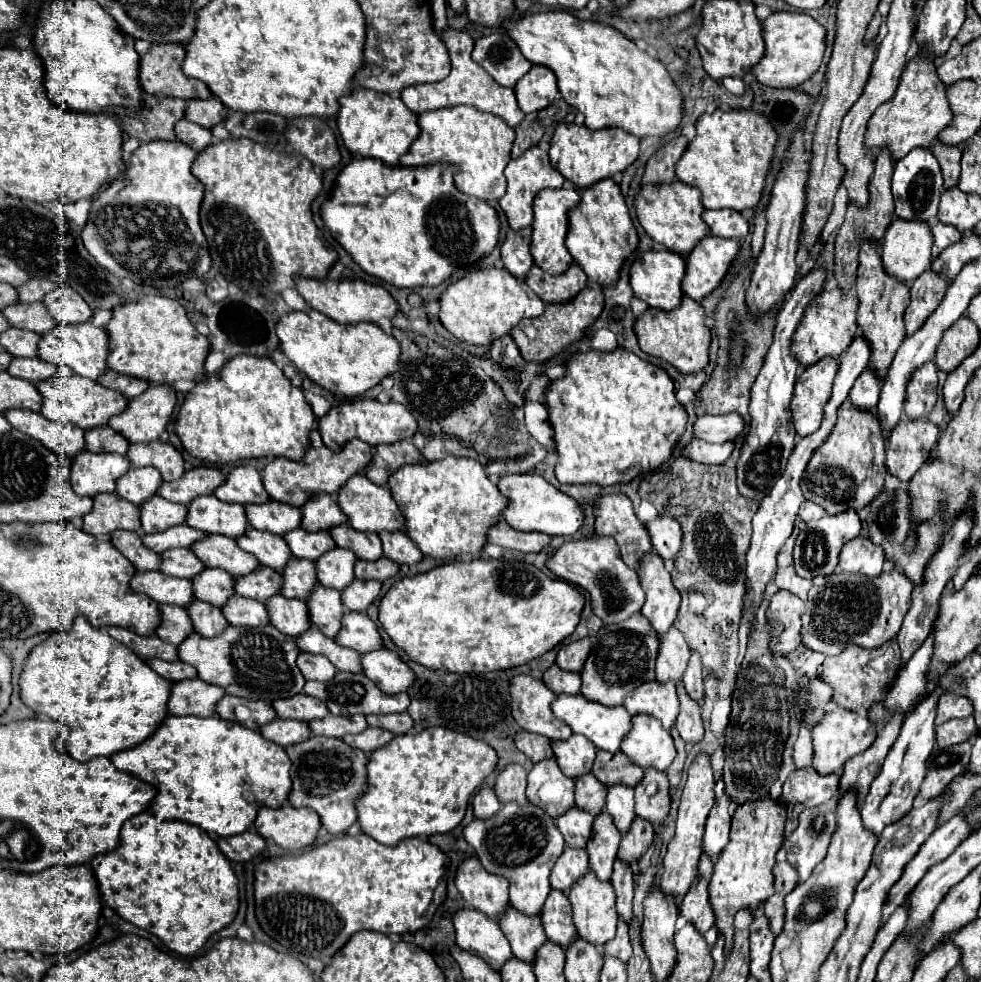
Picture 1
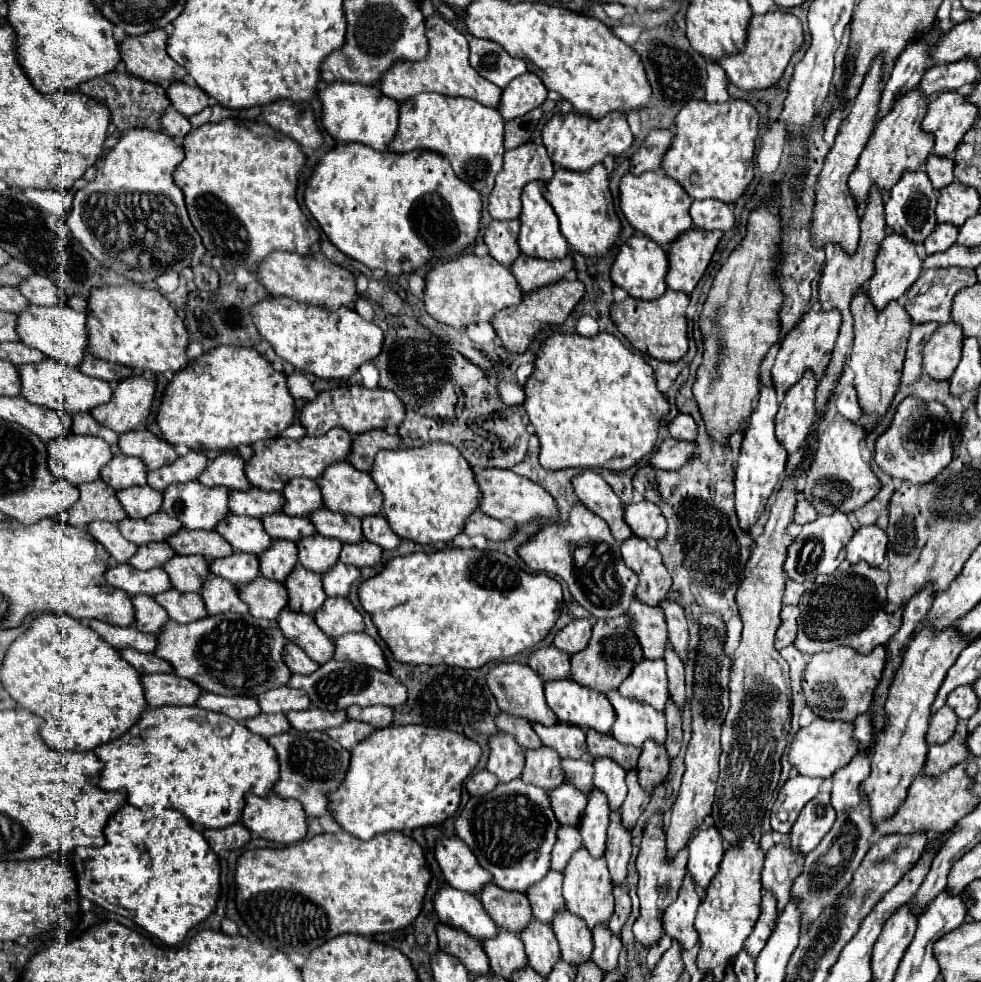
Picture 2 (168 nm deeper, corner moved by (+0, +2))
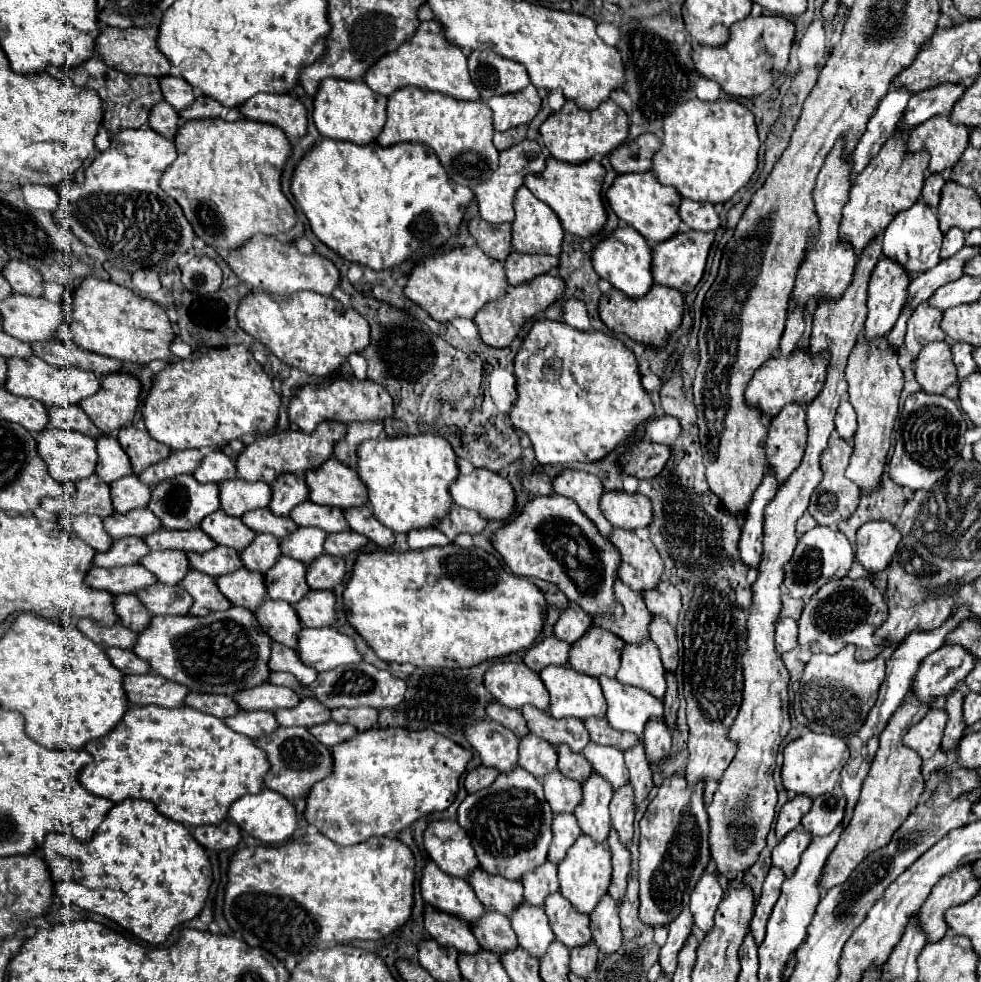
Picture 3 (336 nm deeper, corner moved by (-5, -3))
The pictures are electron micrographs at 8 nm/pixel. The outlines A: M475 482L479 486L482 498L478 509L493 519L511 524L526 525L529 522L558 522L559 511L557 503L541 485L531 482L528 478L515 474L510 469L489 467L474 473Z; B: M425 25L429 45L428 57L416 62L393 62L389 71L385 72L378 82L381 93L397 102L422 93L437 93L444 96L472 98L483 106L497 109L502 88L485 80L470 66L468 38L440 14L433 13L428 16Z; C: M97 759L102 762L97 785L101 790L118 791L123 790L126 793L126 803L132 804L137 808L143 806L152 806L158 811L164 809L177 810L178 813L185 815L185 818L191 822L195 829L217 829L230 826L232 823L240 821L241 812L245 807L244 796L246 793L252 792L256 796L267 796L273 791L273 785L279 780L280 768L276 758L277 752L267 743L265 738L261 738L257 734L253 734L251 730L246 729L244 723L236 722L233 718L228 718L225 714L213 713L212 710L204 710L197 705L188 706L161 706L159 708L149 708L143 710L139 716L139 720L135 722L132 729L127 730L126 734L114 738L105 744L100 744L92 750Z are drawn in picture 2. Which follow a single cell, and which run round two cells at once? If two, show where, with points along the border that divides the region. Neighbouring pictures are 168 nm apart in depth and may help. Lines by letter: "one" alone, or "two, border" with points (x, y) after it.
A: one
B: one
C: one

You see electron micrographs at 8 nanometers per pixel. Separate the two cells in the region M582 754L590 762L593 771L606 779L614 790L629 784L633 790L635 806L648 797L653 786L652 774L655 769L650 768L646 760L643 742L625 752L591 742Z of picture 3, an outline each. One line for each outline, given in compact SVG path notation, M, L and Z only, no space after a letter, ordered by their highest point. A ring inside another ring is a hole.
M591 742L582 753L590 762L593 771L606 779L614 790L629 784L627 767L623 752L613 747L598 746Z
M643 742L634 747L633 750L623 752L623 754L629 785L634 794L634 803L635 806L638 806L648 797L648 793L651 792L653 786L652 774L655 769L650 768L650 764L646 760Z

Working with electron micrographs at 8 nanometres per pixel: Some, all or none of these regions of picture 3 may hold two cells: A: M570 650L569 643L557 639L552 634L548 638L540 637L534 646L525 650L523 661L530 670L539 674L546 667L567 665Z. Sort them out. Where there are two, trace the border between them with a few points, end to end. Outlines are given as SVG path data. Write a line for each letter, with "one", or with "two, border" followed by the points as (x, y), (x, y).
A: one

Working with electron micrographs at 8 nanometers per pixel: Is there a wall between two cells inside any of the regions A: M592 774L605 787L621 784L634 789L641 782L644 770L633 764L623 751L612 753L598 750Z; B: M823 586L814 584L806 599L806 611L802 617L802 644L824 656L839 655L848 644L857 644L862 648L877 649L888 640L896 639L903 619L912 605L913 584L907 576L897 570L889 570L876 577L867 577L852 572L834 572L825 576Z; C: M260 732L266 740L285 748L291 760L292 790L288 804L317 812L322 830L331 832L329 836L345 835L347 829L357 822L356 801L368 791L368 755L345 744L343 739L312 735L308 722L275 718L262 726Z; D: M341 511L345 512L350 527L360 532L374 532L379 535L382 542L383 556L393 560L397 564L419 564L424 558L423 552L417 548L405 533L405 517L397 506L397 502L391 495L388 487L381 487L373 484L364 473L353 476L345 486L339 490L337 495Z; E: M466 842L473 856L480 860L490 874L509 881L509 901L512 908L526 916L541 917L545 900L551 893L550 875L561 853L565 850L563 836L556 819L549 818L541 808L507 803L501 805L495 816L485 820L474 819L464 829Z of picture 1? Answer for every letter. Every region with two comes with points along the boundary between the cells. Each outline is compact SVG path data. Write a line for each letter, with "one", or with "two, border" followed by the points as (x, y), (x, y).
A: one
B: one
C: two, border (312, 735), (304, 741), (292, 743), (285, 748)
D: two, border (404, 532), (402, 530), (381, 531), (377, 534)
E: one

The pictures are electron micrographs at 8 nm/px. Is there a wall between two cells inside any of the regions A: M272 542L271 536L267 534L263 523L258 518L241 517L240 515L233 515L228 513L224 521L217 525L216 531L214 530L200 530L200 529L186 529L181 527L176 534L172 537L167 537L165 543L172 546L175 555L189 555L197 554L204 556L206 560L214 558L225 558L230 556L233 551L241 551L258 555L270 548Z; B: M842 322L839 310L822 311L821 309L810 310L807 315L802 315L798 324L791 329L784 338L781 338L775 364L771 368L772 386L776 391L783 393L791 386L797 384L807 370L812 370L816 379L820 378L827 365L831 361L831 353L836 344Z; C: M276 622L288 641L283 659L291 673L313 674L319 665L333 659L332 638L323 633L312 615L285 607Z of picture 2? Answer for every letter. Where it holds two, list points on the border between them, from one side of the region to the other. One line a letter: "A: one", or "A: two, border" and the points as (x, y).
A: two, border (216, 530), (225, 540), (233, 550)
B: one
C: two, border (288, 643), (295, 644), (306, 655), (320, 664)

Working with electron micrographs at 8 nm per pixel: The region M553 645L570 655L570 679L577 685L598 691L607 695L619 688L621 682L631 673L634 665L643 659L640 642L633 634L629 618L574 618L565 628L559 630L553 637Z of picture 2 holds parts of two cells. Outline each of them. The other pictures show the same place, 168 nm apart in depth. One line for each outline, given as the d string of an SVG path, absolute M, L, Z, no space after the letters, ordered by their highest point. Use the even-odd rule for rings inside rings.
M618 616L616 618L593 619L592 635L587 647L577 654L570 655L570 679L577 685L598 691L607 695L619 688L621 682L631 673L634 665L643 659L640 642L633 634L629 625L629 618Z
M574 618L565 628L559 630L553 637L553 645L566 655L577 654L585 650L592 635L593 620Z

